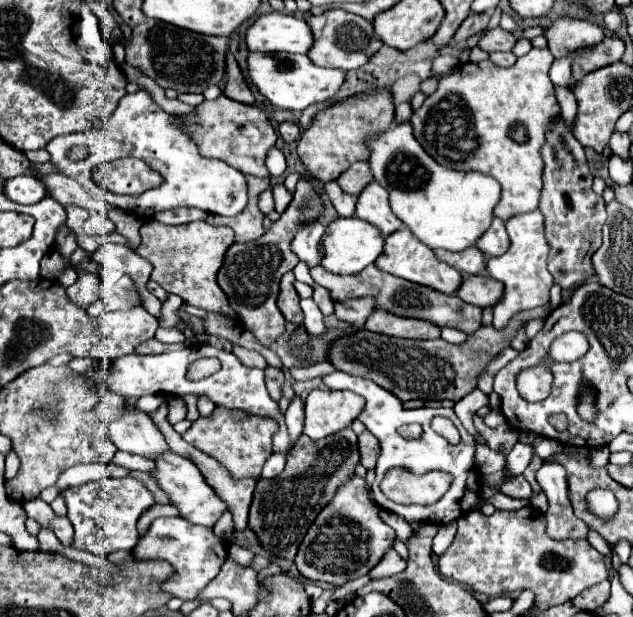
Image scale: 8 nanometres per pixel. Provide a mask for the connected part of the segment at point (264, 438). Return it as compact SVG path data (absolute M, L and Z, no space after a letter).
M215 408L215 412L207 418L199 418L193 422L193 426L183 434L183 440L191 446L199 448L201 452L213 456L219 460L233 478L247 478L247 476L259 476L265 460L271 456L271 436L275 434L277 424L273 420L257 418L251 414L245 414L241 410L225 410Z

